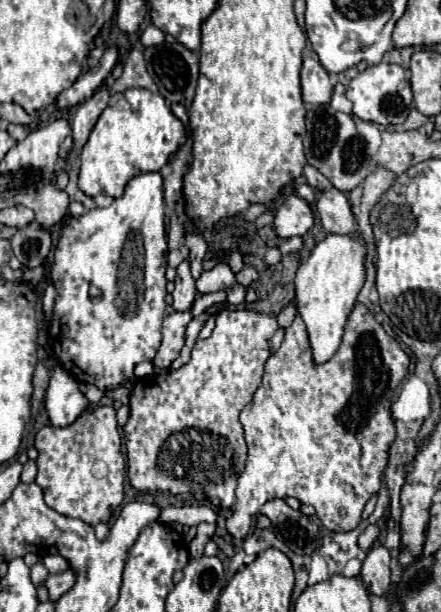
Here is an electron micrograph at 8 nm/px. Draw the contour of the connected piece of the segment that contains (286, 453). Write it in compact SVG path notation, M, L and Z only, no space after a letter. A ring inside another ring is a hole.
M357 303L355 309L351 311L351 315L347 319L347 325L345 325L345 333L343 333L341 345L339 345L337 353L325 365L317 365L313 361L313 353L309 349L309 335L305 333L305 323L297 315L295 321L293 321L293 325L285 333L285 341L281 343L281 347L277 351L273 351L273 355L267 359L265 373L263 373L263 383L255 391L253 401L241 411L241 425L245 429L245 443L247 443L247 461L245 461L245 469L237 477L237 489L235 489L237 501L235 501L235 511L233 513L235 515L249 517L249 521L251 521L251 517L255 517L259 513L259 509L261 509L263 503L267 503L271 499L295 497L301 503L313 505L315 511L317 511L317 517L321 519L321 523L329 531L353 531L359 525L359 521L361 521L361 513L363 513L365 503L381 487L381 477L383 477L385 465L389 463L387 461L389 459L389 445L395 441L395 435L397 435L395 433L395 425L393 425L393 419L391 419L391 413L389 413L389 405L391 405L391 397L393 397L397 385L405 379L407 371L409 371L409 355L401 349L401 345L393 337L389 337L385 333L383 325L375 321L373 313L363 303Z

